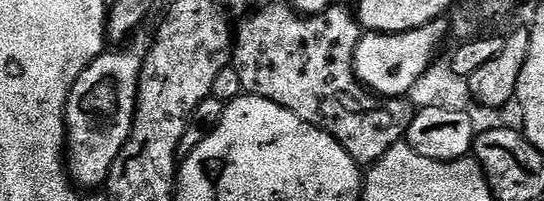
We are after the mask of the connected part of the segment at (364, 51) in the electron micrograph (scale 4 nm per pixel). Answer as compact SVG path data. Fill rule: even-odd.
M435 21L420 29L412 29L404 33L391 35L375 35L366 33L359 38L354 54L354 76L367 91L378 97L406 97L413 86L435 62L438 50L448 35L445 22Z

